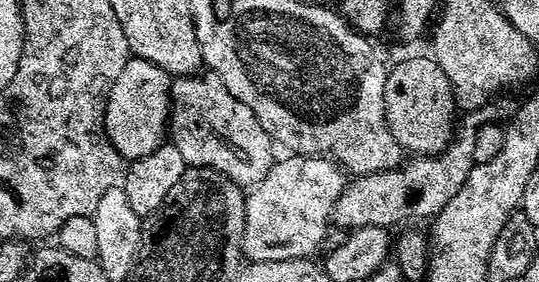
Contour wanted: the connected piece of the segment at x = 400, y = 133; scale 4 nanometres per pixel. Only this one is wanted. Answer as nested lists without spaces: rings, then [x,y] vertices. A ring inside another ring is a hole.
[[[434,58],[402,59],[395,67],[389,68],[386,76],[386,120],[390,132],[407,152],[414,151],[410,153],[418,157],[435,156],[452,142],[455,134],[454,103],[454,86]]]

